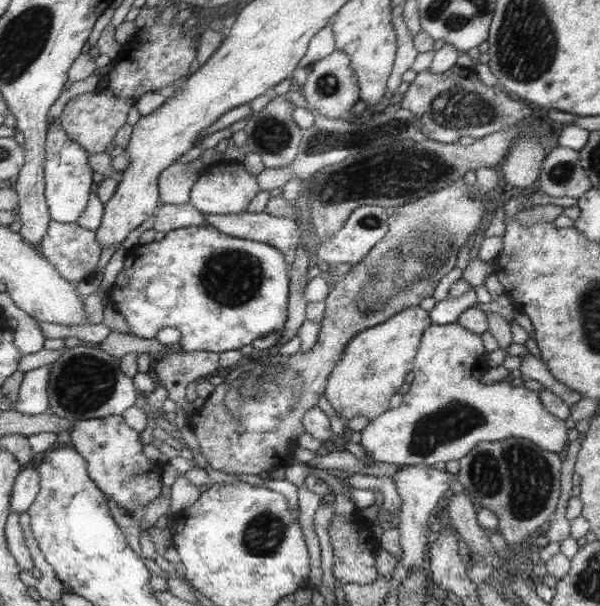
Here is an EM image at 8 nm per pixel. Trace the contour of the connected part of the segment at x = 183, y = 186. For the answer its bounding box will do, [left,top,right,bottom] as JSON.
[158,158,205,204]

